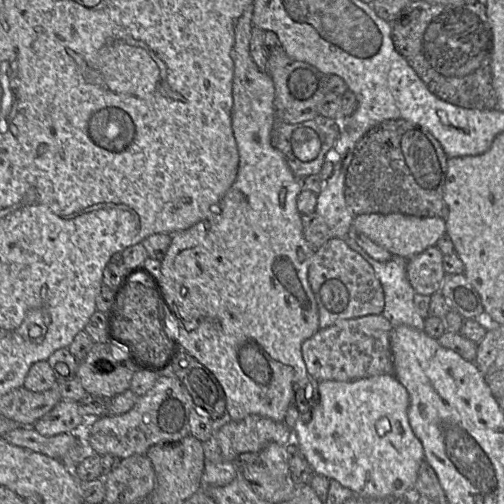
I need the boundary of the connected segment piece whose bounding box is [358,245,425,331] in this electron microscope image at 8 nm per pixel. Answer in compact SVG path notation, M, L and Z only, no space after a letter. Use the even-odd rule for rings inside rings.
M359 245L359 249L368 257L368 263L373 267L384 293L384 309L381 315L393 328L407 325L424 331L424 321L415 310L413 297L415 291L407 278L407 259L392 255L386 262L380 262L370 257Z

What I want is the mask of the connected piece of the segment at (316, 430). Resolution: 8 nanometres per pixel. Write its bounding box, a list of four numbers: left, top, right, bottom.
[293,375,424,499]

